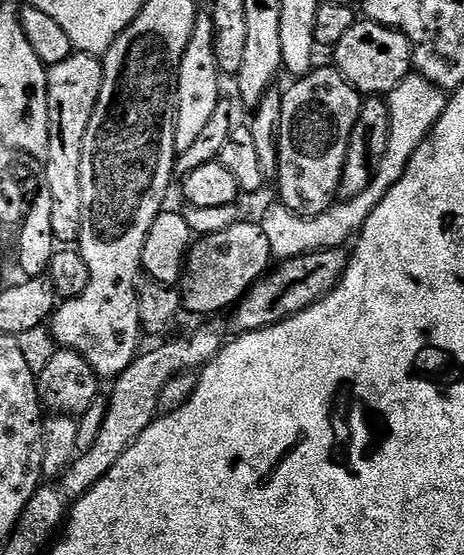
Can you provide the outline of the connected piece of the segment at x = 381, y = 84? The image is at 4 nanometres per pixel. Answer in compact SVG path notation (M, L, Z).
M367 19L357 20L356 25L350 27L350 31L346 31L346 36L338 39L338 43L334 46L334 53L336 53L334 68L362 95L390 94L394 91L394 87L398 87L398 83L402 83L402 79L406 79L408 74L413 72L410 39L406 39L406 35L402 35L396 29Z

